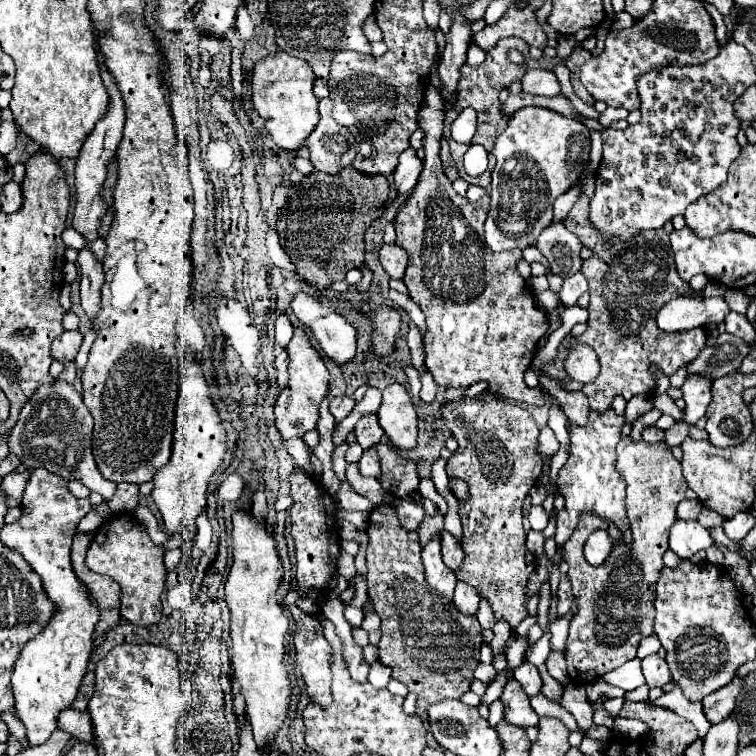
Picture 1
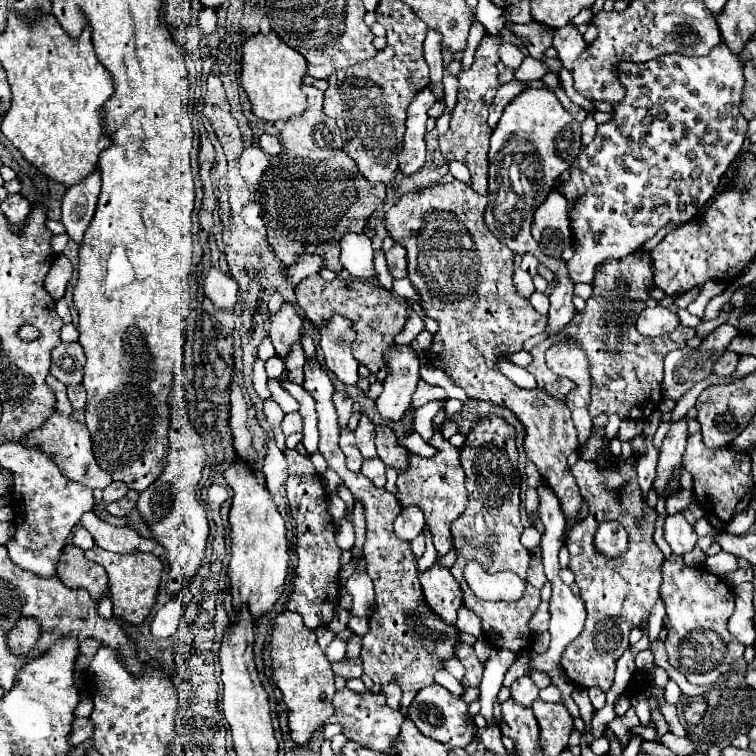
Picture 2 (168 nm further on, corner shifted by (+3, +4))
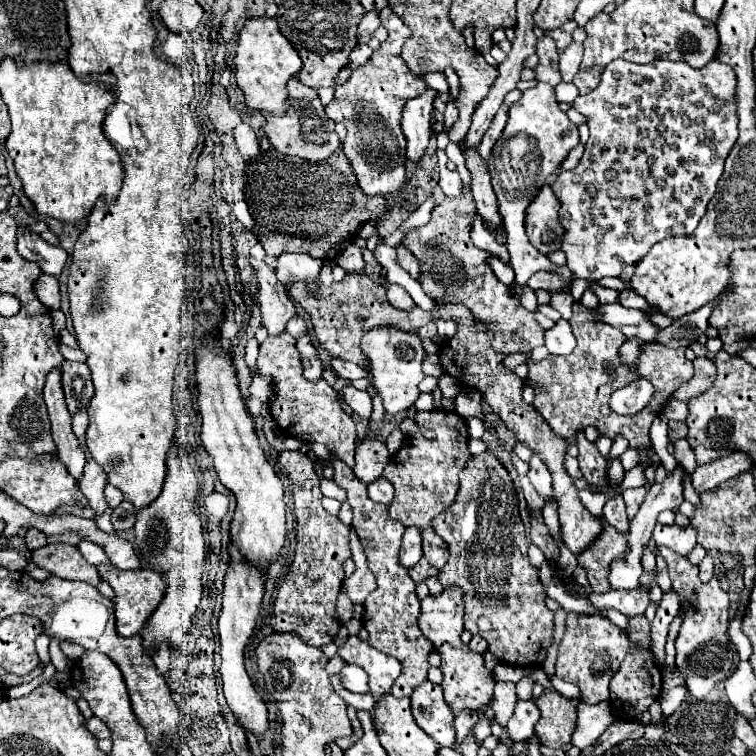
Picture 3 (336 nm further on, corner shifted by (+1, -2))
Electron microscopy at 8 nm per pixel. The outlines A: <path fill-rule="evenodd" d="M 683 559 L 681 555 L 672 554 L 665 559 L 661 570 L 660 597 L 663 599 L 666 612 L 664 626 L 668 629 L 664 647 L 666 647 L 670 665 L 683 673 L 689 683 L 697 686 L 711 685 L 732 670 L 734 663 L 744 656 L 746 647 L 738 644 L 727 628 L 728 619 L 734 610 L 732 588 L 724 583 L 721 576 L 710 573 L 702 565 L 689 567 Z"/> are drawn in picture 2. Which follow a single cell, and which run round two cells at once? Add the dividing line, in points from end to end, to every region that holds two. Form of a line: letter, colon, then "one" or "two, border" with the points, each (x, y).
A: one

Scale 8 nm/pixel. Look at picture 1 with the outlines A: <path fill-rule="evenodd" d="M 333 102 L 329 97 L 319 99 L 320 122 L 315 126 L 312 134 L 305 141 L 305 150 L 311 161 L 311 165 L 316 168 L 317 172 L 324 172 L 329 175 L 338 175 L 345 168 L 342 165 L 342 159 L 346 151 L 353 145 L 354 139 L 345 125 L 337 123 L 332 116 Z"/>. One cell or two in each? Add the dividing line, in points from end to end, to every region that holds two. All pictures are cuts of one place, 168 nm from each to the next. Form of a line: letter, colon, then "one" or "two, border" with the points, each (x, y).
A: one

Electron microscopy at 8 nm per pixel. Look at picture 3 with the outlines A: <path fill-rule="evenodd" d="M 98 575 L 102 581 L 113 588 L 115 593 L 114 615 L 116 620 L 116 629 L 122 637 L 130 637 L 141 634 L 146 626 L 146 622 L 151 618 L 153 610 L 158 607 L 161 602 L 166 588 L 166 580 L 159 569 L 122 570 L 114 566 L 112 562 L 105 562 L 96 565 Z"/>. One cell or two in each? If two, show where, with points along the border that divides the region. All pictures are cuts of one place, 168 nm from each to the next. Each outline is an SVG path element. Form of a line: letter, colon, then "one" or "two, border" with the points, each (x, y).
A: one

